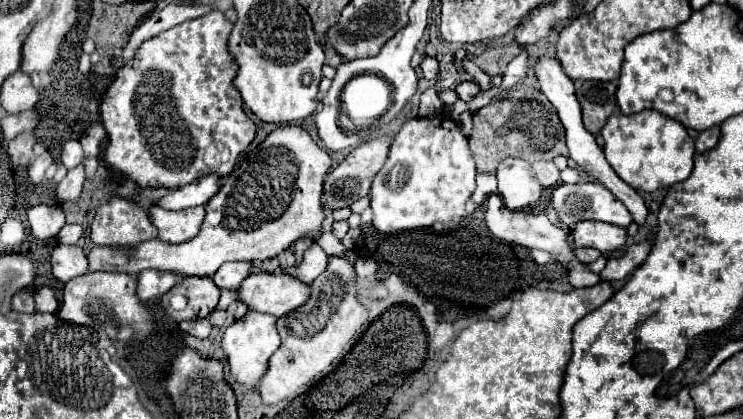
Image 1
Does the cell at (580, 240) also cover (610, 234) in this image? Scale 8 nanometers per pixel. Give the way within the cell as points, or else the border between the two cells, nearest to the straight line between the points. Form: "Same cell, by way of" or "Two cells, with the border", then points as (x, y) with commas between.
Same cell, by way of (595, 237)

